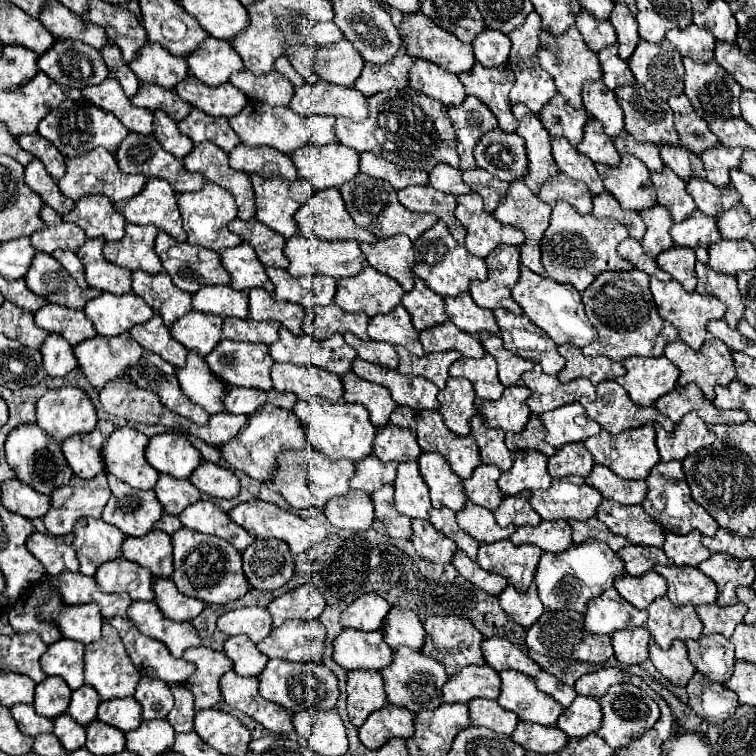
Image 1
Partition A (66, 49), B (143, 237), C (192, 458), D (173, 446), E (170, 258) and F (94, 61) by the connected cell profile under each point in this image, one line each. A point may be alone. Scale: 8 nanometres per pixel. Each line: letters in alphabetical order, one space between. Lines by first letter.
A F
B
C D
E

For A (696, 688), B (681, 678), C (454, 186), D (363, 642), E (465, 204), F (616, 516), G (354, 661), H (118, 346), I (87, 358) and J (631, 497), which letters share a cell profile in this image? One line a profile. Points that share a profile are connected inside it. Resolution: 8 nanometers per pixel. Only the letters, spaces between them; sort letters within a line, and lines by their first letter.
A
B
C
D G
E
F
H I
J

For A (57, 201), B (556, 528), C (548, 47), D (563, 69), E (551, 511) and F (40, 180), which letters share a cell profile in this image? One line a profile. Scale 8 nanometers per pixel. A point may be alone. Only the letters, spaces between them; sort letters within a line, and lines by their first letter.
A F
B
C D
E

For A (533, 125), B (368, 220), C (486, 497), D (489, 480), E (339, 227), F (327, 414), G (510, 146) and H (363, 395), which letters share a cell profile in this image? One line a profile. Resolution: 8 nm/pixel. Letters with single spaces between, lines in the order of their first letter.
A
B
C D
E
F
G
H

